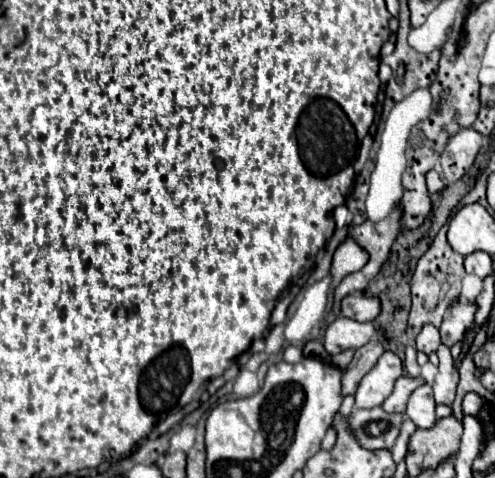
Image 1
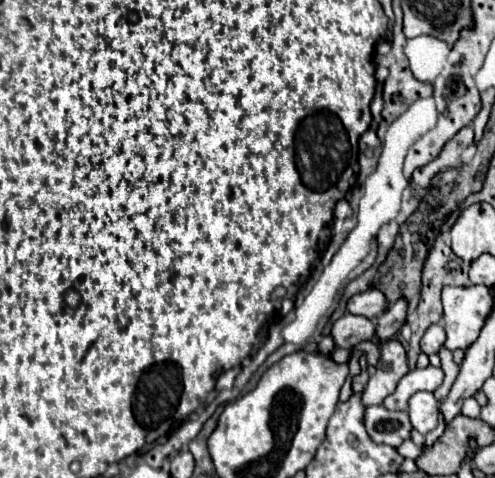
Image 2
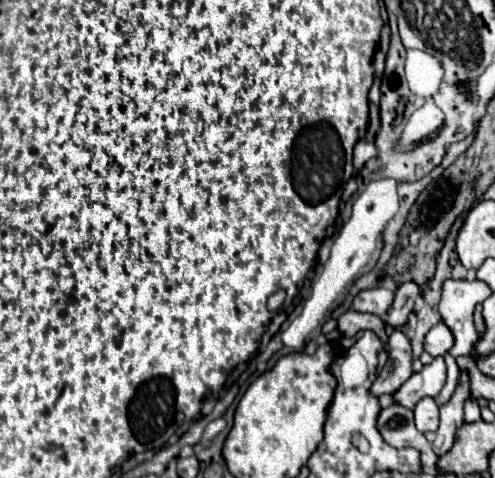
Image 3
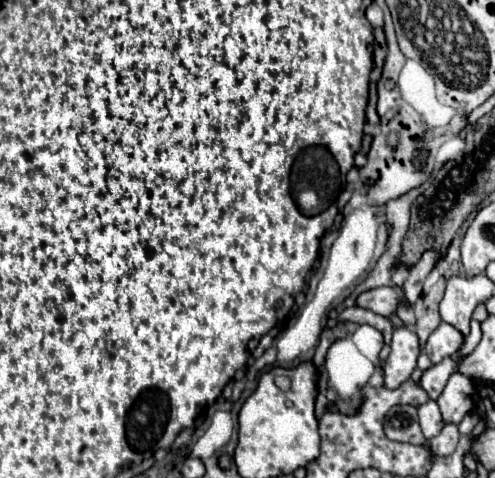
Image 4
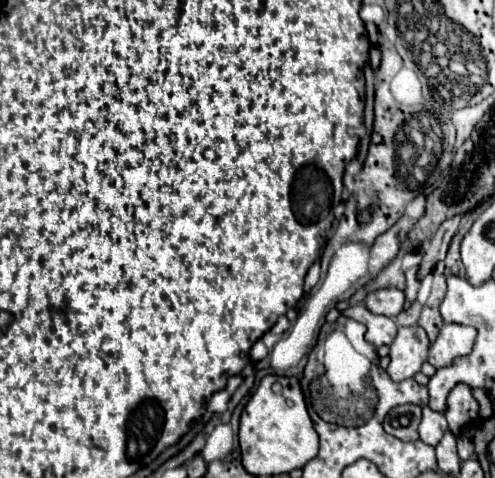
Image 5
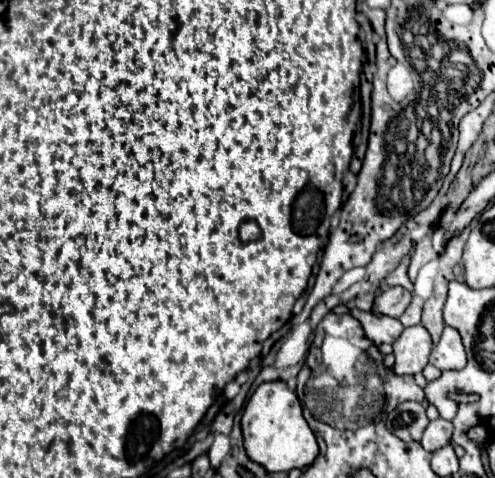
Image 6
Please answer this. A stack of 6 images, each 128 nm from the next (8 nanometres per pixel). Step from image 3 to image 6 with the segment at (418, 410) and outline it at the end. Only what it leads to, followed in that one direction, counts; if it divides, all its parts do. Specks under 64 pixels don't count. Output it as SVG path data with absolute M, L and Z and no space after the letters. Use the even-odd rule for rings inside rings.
M436 418L428 424L420 442L426 450L434 452L434 450L446 446L450 442L450 436L452 436L452 422L444 420L444 418Z

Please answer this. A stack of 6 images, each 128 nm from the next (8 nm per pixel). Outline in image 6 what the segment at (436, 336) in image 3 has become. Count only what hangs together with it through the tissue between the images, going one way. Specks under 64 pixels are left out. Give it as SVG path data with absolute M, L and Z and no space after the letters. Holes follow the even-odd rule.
M446 326L440 342L432 348L430 364L438 370L460 370L466 366L466 352L462 344L462 336L456 328Z

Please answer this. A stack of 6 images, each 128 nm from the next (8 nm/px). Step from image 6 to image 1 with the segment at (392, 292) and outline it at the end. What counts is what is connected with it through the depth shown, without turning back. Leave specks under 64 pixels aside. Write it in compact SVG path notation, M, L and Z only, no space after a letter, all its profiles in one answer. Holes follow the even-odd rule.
M350 294L342 300L342 316L352 318L356 322L372 322L380 314L380 300Z

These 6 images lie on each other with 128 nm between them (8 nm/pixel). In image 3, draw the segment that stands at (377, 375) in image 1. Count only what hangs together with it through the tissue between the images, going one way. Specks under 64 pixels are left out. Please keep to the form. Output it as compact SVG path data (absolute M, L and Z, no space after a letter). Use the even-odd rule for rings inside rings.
M394 330L388 338L388 362L376 376L370 392L372 396L394 394L412 374L412 346L402 330Z

